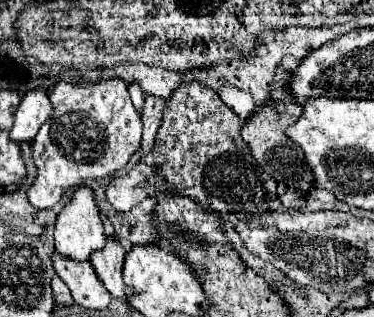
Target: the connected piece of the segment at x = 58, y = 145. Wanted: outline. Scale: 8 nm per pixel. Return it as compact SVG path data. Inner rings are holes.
M78 78L74 80L58 80L50 92L50 100L54 104L54 112L50 120L44 122L44 126L38 130L34 144L32 144L32 158L38 168L38 176L28 188L28 200L34 208L52 208L62 194L72 188L88 182L88 178L106 178L114 174L116 170L122 170L130 156L140 148L142 138L142 118L136 112L128 86L122 78L108 78L98 82L82 82Z

